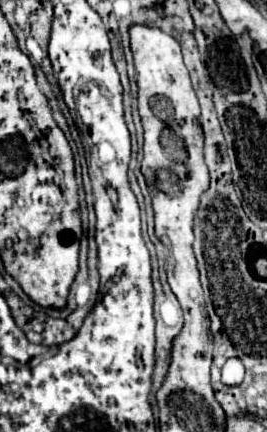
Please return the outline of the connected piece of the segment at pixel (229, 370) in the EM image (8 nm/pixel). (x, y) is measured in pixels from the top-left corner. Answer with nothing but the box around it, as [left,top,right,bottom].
[221,359,245,385]

